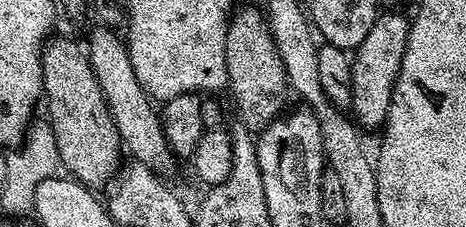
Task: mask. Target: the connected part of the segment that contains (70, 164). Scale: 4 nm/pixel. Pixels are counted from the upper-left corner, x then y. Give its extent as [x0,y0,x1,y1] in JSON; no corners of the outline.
[41,36,121,188]

